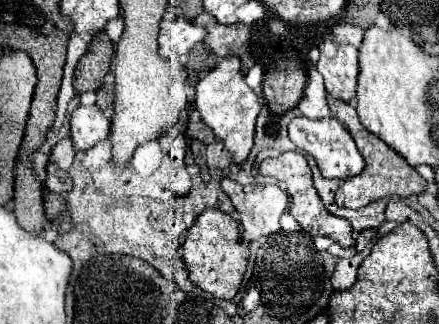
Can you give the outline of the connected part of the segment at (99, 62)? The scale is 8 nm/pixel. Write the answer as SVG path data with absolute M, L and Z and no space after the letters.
M98 32L92 36L92 42L88 44L86 56L80 58L74 74L74 88L76 92L88 92L98 90L104 84L104 76L110 70L110 62L114 56L112 42L104 32Z

